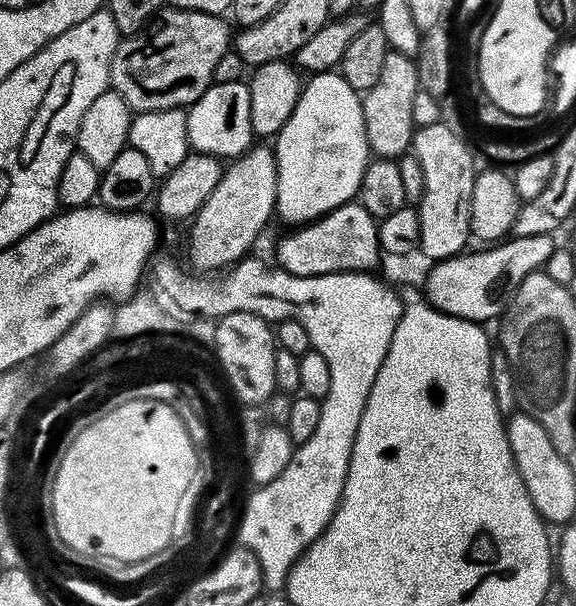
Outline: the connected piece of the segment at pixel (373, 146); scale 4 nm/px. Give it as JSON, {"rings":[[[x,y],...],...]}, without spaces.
{"rings":[[[390,51],[387,59],[383,59],[383,72],[375,82],[375,87],[371,87],[361,97],[365,134],[370,154],[374,158],[400,159],[410,152],[415,132],[411,107],[420,88],[416,60],[402,53]]]}

